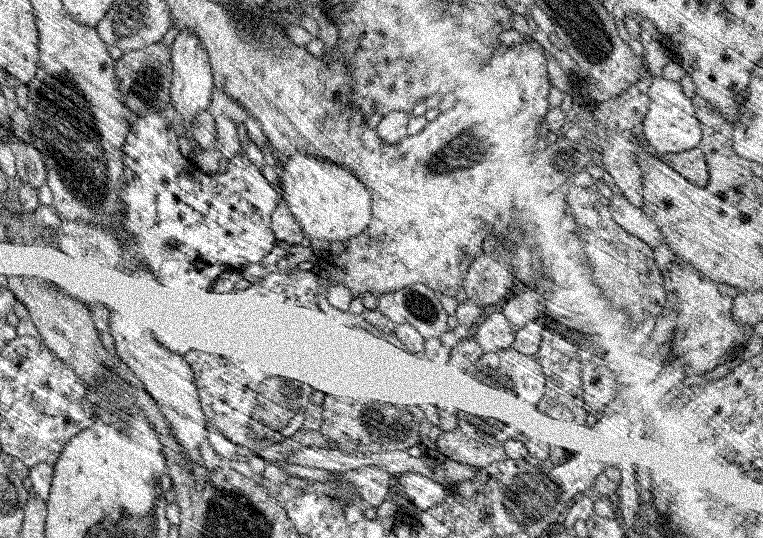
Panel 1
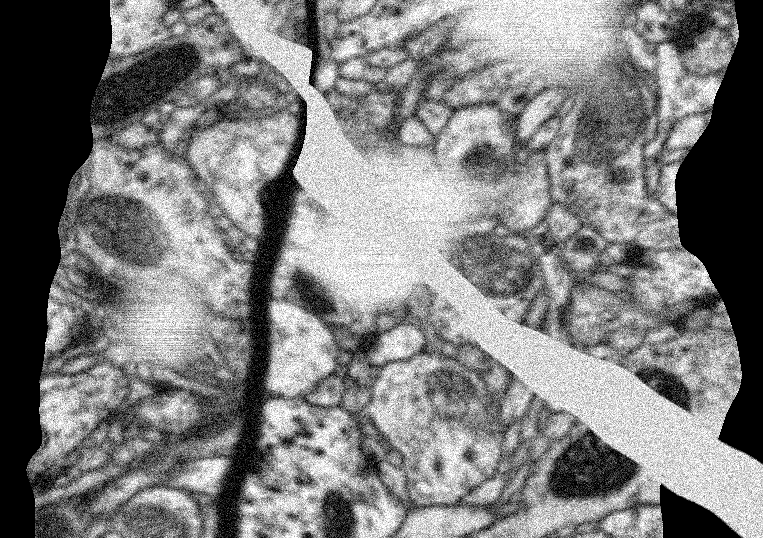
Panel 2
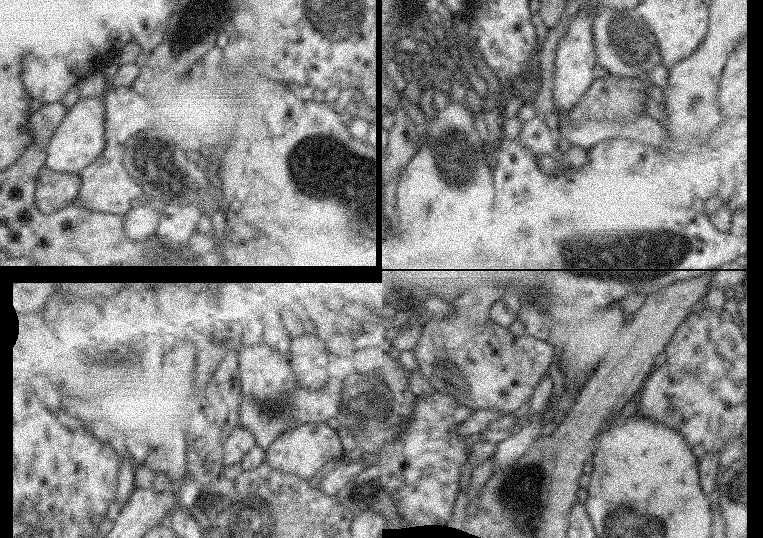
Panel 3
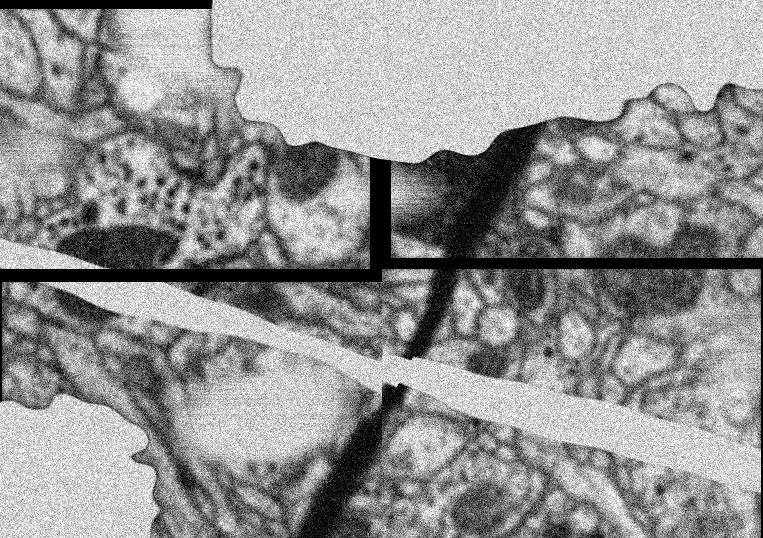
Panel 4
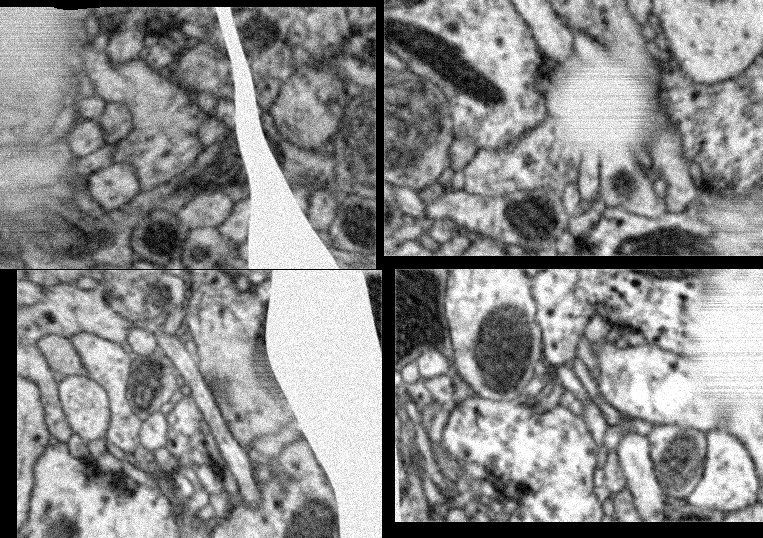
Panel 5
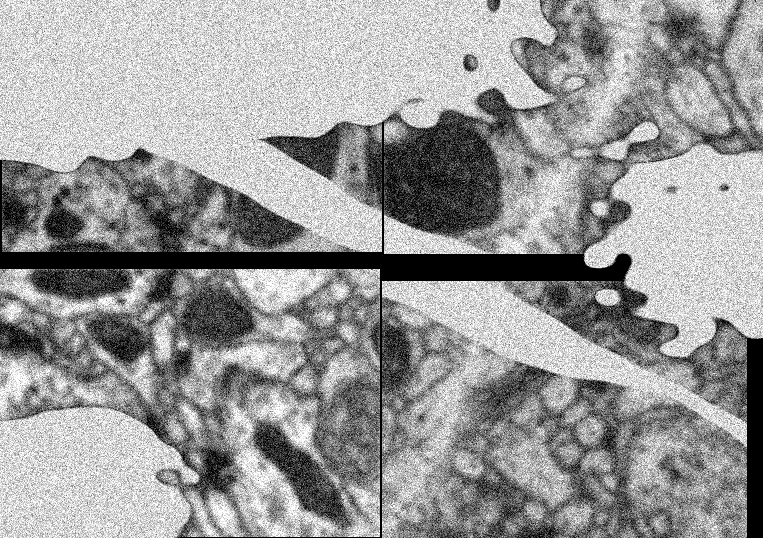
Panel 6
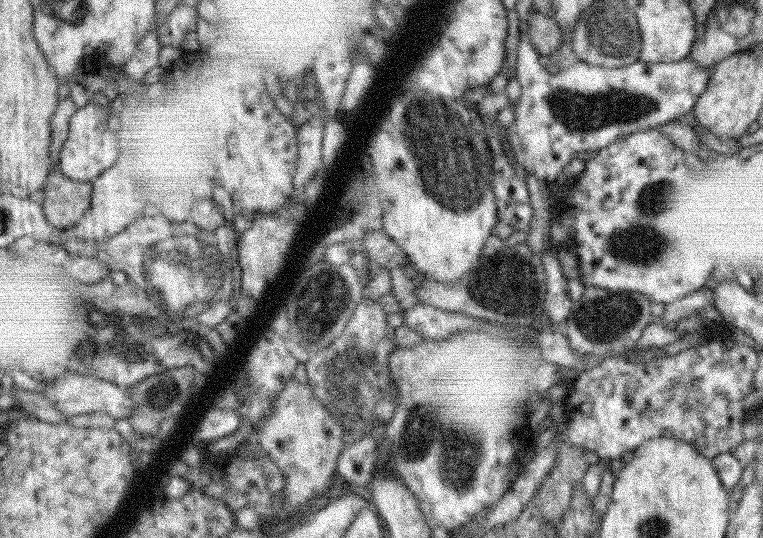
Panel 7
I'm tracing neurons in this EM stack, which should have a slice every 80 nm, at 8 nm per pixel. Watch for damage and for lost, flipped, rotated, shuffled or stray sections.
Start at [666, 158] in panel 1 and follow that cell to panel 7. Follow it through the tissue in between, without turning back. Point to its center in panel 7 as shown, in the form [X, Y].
[62, 202]

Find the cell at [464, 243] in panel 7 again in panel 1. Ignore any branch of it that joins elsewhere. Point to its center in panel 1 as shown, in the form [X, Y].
[329, 206]

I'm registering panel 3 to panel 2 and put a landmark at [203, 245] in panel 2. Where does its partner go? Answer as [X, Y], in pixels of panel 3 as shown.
[347, 73]

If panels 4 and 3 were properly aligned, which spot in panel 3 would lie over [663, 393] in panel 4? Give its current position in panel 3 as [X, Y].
[92, 447]

